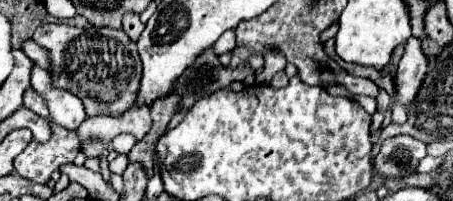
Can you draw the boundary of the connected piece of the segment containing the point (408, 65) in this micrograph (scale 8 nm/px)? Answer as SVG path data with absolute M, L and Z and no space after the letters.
M410 36L404 44L404 54L400 58L398 70L396 70L396 102L392 104L392 122L400 124L406 114L406 104L416 96L418 84L422 84L422 78L428 70L428 58L422 52L422 40L416 36Z

